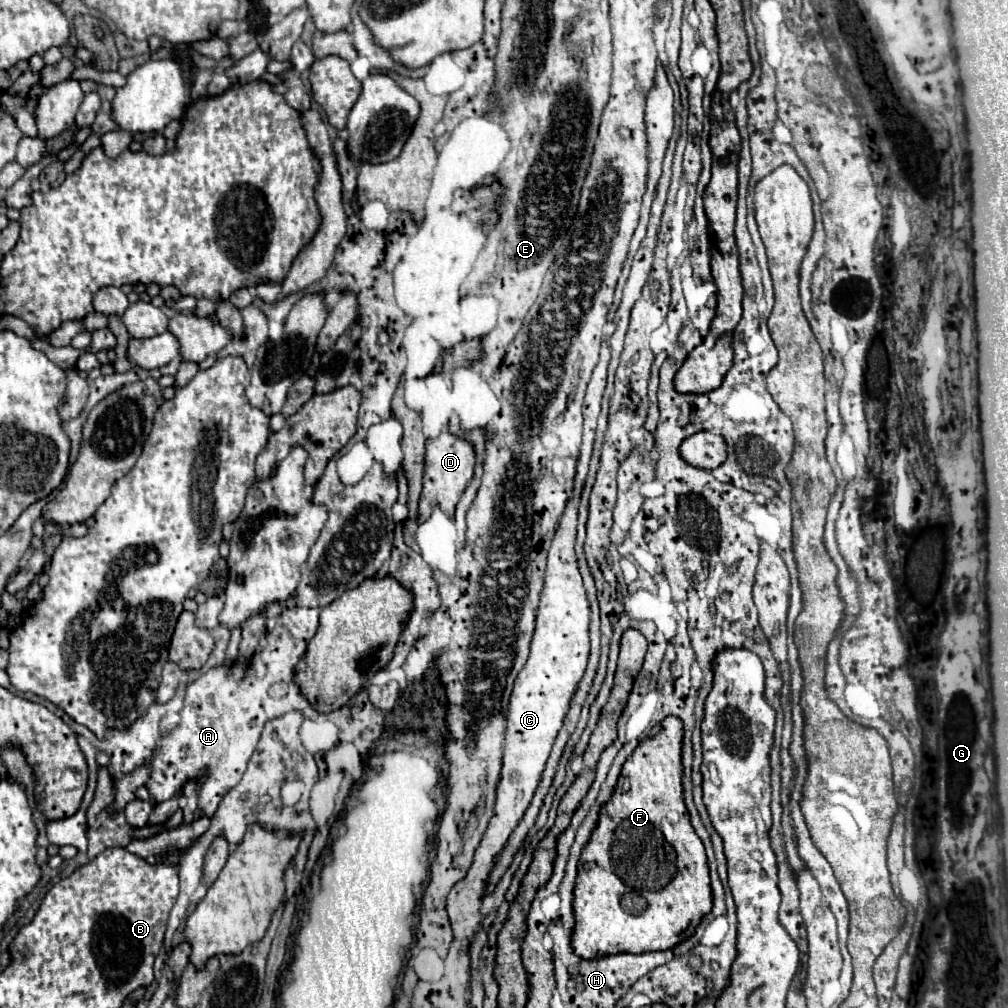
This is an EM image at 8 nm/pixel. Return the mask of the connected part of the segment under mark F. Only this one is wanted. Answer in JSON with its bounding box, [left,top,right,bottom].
[572,716,712,958]

